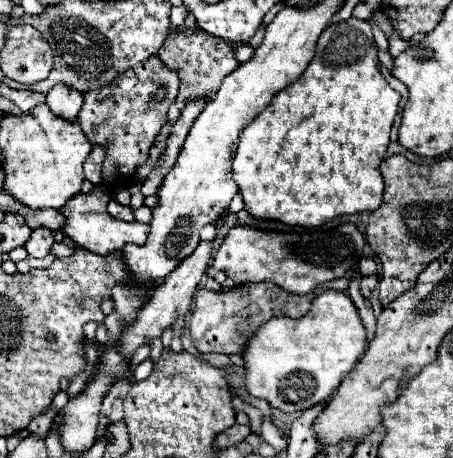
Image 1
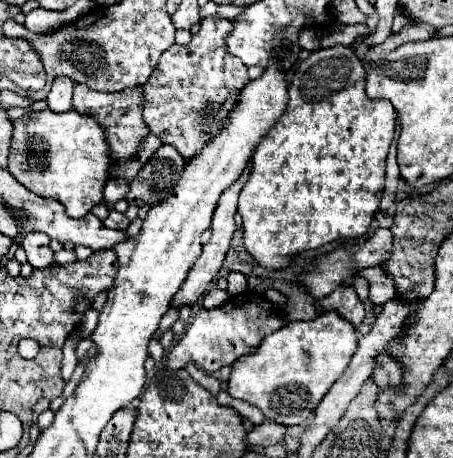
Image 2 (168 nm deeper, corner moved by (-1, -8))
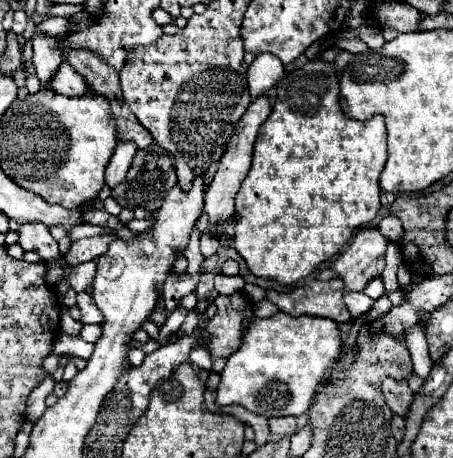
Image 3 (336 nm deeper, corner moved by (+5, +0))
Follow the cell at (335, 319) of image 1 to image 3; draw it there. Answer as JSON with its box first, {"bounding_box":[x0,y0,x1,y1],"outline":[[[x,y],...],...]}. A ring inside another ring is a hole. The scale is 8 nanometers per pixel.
{"bounding_box":[216,312,342,418],"outline":[[[278,312],[270,318],[254,318],[246,324],[240,348],[228,358],[222,380],[216,388],[216,406],[238,404],[266,418],[306,414],[324,368],[328,368],[342,348],[336,322],[316,316],[290,316]]]}

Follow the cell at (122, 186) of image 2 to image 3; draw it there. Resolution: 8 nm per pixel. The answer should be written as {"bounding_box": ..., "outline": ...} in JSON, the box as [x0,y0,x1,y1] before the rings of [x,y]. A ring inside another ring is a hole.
{"bounding_box":[106,140,138,188],"outline":[[[130,140],[128,142],[118,142],[118,146],[116,146],[116,150],[114,150],[114,154],[112,154],[112,158],[106,166],[106,184],[110,188],[114,188],[116,184],[120,184],[124,180],[136,150],[138,150],[138,146]]]}

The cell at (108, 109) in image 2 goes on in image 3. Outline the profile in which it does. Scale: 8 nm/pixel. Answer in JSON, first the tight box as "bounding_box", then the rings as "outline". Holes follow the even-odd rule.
{"bounding_box":[50,62,86,96],"outline":[[[62,62],[56,76],[52,76],[52,84],[50,90],[54,90],[56,94],[62,94],[62,96],[82,96],[86,92],[86,80],[68,64],[68,62]]]}

